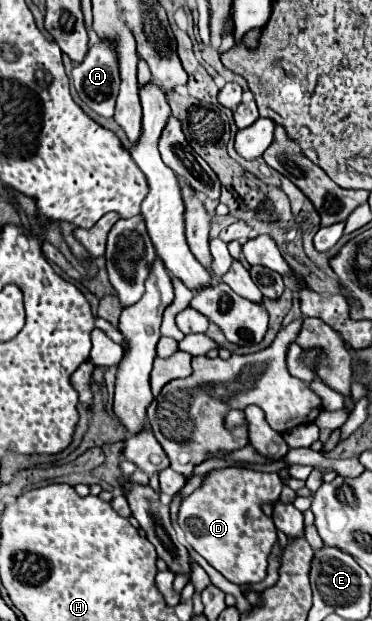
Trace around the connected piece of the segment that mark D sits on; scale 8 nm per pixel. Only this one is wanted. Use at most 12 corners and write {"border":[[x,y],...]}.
{"border":[[210,470],[182,500],[186,542],[234,584],[262,582],[276,472]]}

